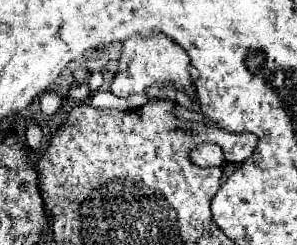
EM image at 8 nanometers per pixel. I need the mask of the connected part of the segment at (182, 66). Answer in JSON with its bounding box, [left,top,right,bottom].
[111,34,193,96]

